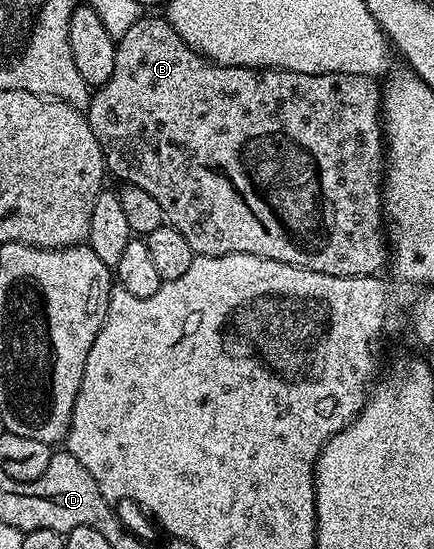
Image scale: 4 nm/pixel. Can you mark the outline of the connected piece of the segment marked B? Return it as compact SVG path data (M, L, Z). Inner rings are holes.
M143 17L123 33L123 37L116 40L115 49L115 73L102 86L92 92L87 118L91 125L91 133L95 133L95 141L99 141L99 149L103 149L105 165L110 176L122 179L122 184L143 189L143 193L151 193L155 201L159 201L159 209L163 209L165 222L179 233L183 233L187 245L191 245L194 255L229 255L235 253L247 253L255 257L267 257L271 261L283 261L287 265L295 265L303 269L311 269L315 273L327 273L328 275L342 275L343 277L355 277L356 275L377 275L380 267L387 263L387 231L383 226L383 172L387 166L387 155L383 150L383 116L381 113L382 88L378 80L371 75L356 75L355 73L323 73L312 75L311 73L295 73L294 71L279 71L276 69L262 69L259 67L225 67L221 63L215 63L205 58L175 33L175 29L169 24L168 18L149 19Z

